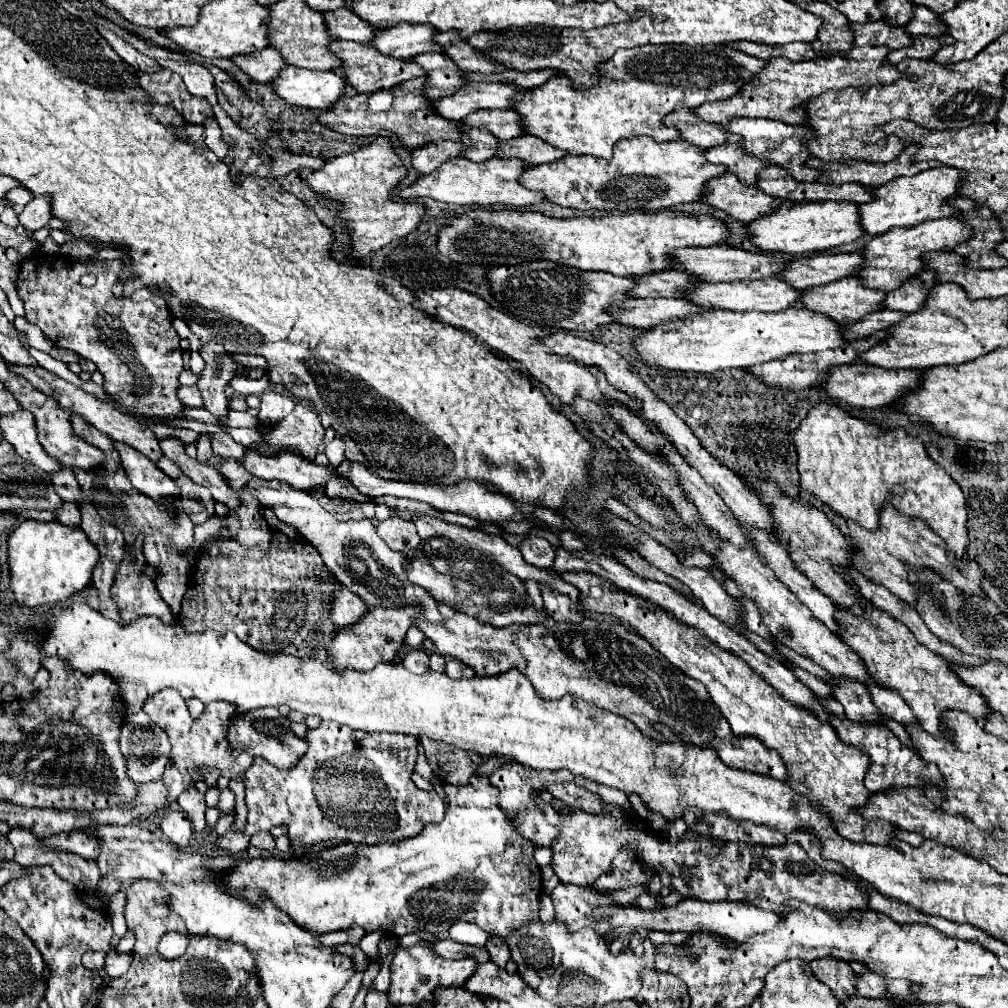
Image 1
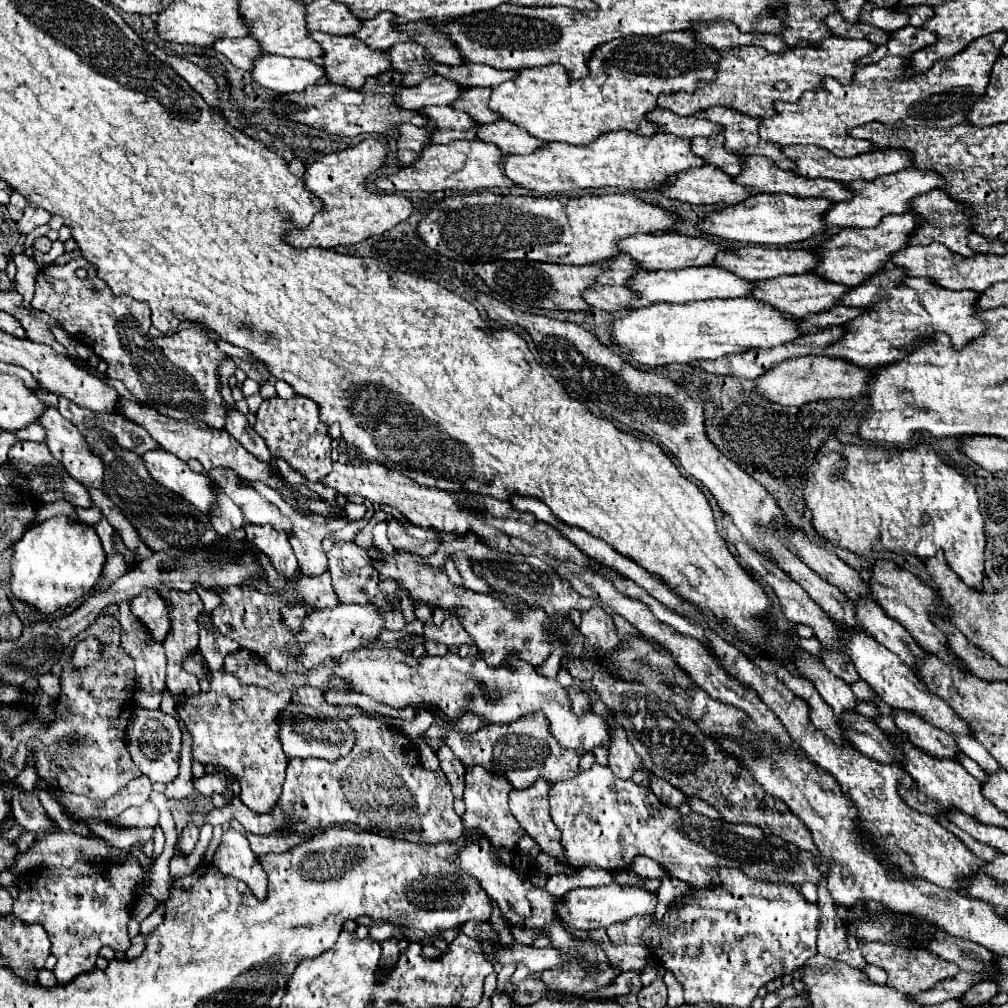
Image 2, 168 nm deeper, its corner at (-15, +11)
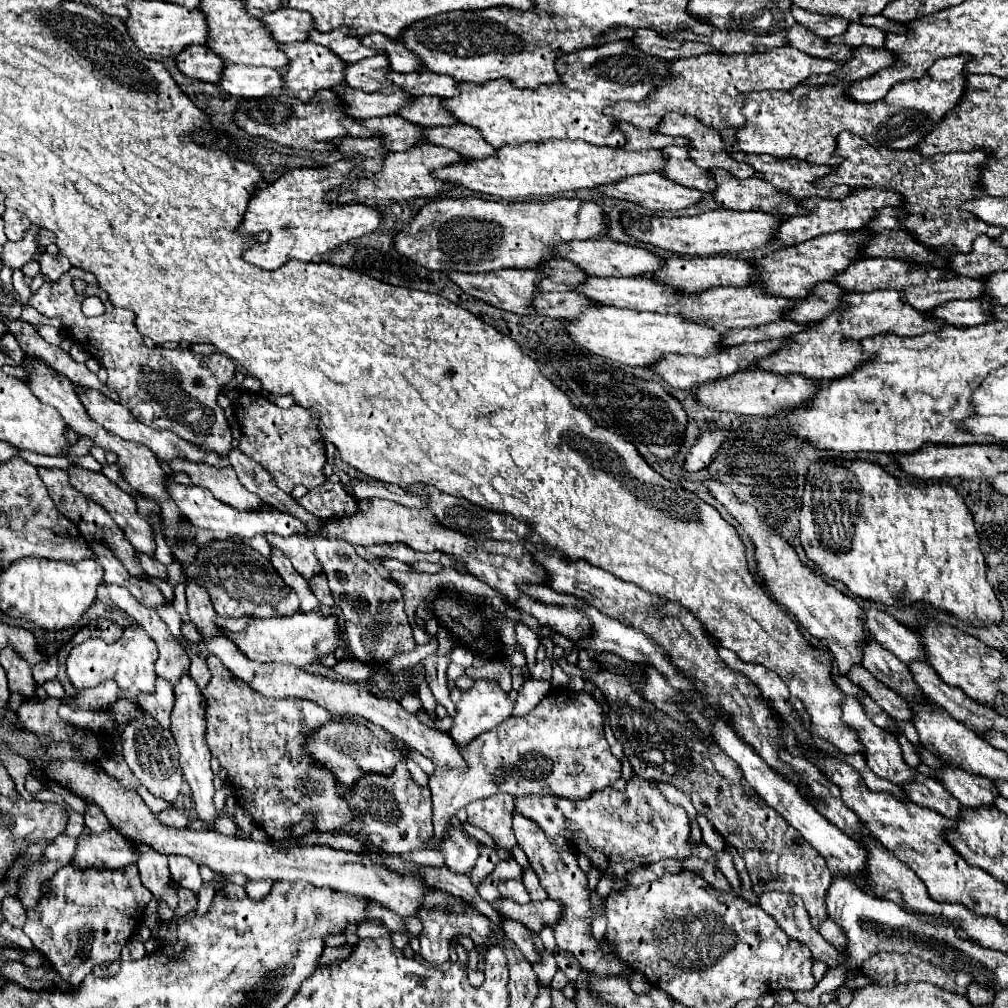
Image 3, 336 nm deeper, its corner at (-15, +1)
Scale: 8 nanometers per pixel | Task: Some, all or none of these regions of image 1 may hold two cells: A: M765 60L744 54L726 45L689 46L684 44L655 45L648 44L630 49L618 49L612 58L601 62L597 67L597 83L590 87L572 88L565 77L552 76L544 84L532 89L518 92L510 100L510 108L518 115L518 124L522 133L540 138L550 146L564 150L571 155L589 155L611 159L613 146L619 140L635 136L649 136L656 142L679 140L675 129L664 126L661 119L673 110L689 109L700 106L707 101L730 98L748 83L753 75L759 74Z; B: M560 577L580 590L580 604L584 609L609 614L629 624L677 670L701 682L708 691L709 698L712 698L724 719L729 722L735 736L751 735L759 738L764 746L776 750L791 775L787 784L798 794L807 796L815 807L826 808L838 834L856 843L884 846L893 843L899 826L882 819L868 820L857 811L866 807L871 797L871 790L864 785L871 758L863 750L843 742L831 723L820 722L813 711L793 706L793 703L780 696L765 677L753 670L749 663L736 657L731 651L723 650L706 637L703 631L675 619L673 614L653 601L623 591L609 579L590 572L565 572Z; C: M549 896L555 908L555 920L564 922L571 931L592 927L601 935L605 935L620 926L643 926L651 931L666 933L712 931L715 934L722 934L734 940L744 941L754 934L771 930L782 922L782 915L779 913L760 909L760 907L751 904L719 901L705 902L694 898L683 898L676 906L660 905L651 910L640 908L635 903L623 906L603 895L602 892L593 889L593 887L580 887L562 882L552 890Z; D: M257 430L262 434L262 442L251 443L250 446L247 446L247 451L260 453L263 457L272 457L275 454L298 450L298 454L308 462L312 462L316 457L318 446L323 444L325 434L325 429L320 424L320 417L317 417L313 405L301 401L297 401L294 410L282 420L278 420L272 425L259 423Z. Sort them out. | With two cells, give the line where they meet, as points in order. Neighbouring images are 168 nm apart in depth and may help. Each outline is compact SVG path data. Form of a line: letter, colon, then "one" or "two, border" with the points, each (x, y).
A: one
B: one
C: two, border (616, 903), (607, 907), (599, 906), (591, 912), (595, 918), (605, 916), (611, 929)
D: one

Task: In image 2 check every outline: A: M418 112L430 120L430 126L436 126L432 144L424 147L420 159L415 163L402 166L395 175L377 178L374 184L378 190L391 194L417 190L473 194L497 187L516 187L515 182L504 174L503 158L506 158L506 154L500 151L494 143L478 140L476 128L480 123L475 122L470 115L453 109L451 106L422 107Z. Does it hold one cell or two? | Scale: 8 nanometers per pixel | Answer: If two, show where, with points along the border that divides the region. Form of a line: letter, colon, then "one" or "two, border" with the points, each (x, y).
A: two, border (477, 140), (461, 139), (448, 143), (432, 143)

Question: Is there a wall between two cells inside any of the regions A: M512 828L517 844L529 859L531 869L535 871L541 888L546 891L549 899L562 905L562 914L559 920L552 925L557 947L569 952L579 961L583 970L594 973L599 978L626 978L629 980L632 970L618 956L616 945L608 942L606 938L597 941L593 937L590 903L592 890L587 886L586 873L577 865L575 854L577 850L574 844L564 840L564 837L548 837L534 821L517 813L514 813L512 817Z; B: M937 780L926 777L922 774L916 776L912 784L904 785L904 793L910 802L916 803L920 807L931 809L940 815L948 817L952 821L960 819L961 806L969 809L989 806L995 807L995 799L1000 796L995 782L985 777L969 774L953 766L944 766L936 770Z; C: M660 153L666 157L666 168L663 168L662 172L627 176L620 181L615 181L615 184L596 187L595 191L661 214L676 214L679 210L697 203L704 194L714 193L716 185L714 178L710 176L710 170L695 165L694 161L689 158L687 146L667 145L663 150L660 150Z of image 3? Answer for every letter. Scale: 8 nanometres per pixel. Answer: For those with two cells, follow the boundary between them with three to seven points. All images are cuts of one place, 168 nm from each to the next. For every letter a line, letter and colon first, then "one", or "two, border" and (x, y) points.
A: one
B: two, border (937, 781), (950, 792), (961, 805)
C: two, border (662, 171), (668, 178), (675, 180), (679, 184), (697, 188), (703, 194)

